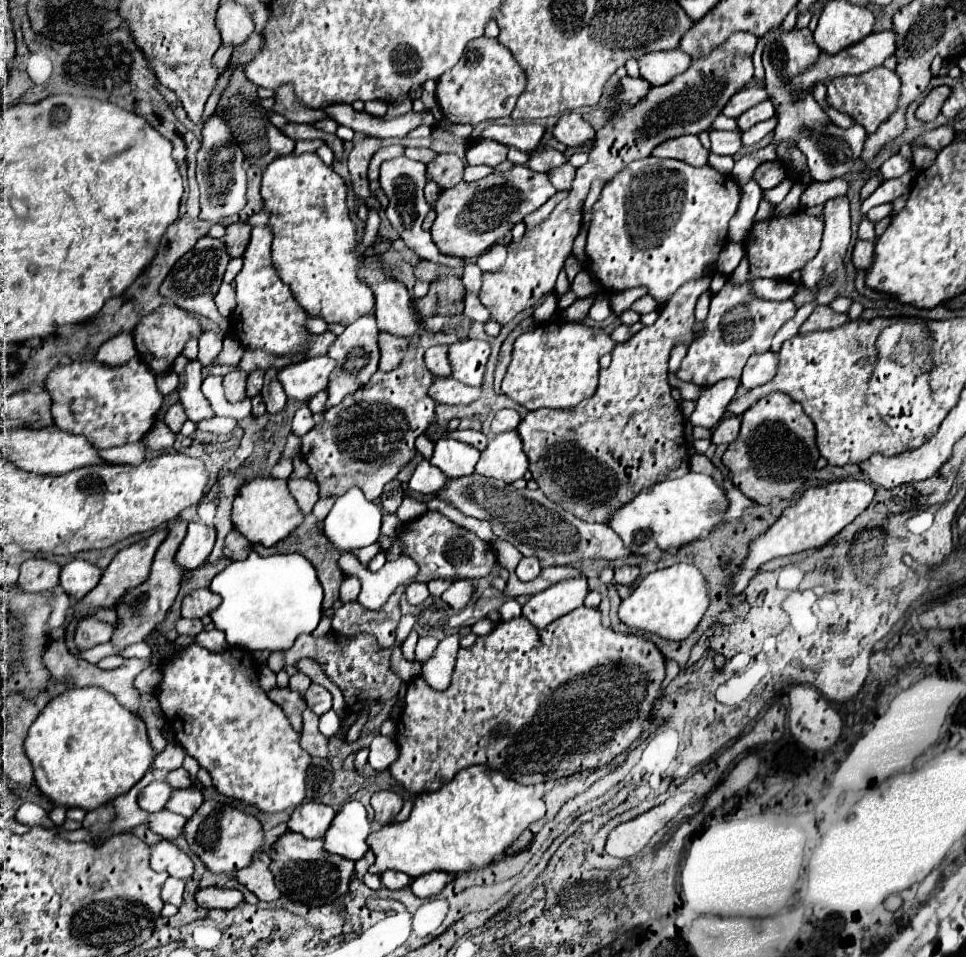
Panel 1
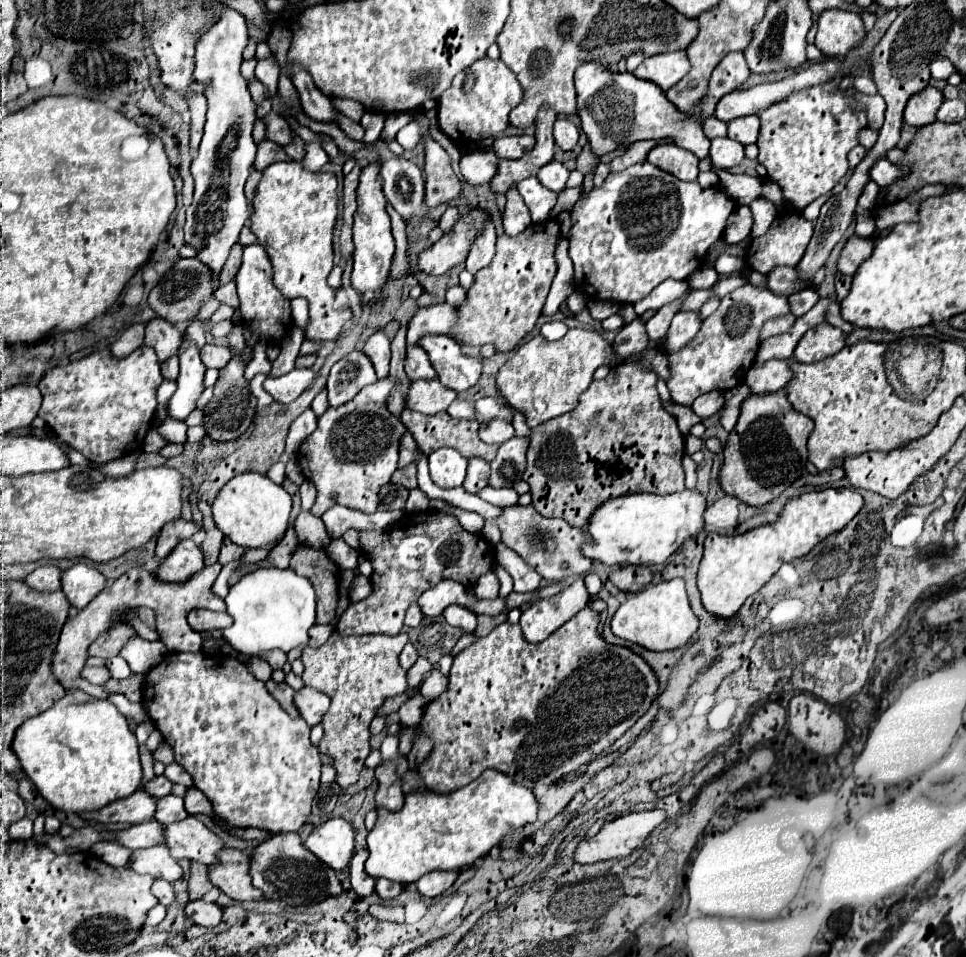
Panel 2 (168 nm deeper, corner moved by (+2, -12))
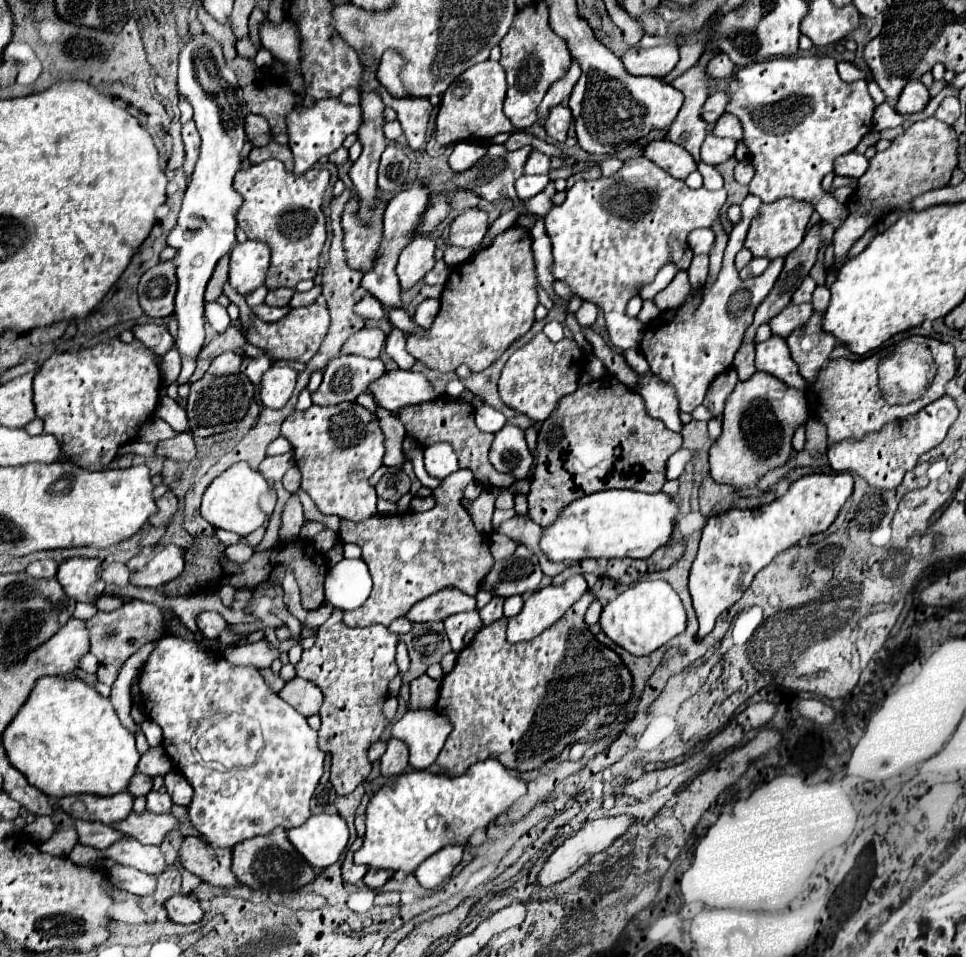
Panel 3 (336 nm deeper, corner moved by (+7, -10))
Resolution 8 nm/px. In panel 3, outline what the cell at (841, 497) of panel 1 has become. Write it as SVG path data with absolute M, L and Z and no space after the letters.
M812 473L792 483L788 493L774 499L770 505L752 511L730 509L710 517L690 569L690 595L700 621L700 637L714 629L716 619L742 597L756 573L770 565L778 553L798 545L806 535L826 531L838 517L840 507L850 499L852 491L854 479L850 473Z

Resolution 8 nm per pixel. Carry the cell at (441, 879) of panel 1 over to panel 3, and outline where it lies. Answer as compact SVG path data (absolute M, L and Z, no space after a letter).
M460 845L440 849L440 853L436 853L436 857L430 857L428 861L424 861L424 865L420 865L420 869L416 869L414 875L424 889L434 889L444 883L444 879L454 871L454 867L460 863L460 859L462 859Z

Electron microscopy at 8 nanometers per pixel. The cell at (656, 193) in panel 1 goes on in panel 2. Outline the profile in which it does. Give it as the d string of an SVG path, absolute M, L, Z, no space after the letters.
M643 161L643 163L637 163L637 165L631 165L629 169L621 171L621 173L609 173L609 177L605 179L605 183L601 187L593 187L587 195L583 195L575 207L571 209L571 231L569 231L569 257L573 259L573 265L575 265L575 287L579 291L583 291L587 297L591 299L603 299L603 301L615 301L615 303L621 303L621 305L633 305L641 299L645 299L651 289L655 289L659 283L663 283L665 279L687 279L697 267L701 267L701 259L705 257L707 249L723 235L723 229L727 225L727 219L729 215L735 211L735 203L721 191L721 189L715 189L715 187L709 187L709 189L701 189L697 183L685 183L685 181L679 181L675 175L671 173L665 173L661 171L659 167L651 165L649 161Z

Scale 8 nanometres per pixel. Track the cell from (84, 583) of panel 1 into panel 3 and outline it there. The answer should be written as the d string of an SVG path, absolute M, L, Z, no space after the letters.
M72 557L66 559L58 567L56 579L60 581L64 593L74 601L96 603L96 599L104 593L104 579L102 567L98 559L84 559Z

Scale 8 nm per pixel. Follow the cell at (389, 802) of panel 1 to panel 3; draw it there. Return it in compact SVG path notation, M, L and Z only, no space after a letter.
M390 739L386 753L380 759L382 777L402 775L406 771L406 767L408 767L408 747L398 739Z

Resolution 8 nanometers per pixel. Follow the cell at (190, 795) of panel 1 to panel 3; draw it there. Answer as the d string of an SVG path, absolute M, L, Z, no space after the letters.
M152 791L146 795L146 809L152 811L152 813L170 813L172 809L172 799L168 793L158 793L158 791Z

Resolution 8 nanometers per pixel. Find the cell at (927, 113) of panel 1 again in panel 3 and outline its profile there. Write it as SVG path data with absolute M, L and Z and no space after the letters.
M910 81L898 97L896 111L902 115L914 115L924 111L930 101L930 91L922 81Z

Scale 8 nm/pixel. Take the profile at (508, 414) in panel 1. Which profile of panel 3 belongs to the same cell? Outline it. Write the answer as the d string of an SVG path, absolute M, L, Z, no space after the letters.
M482 405L476 409L476 427L484 433L496 433L506 425L506 417L492 409L490 405Z

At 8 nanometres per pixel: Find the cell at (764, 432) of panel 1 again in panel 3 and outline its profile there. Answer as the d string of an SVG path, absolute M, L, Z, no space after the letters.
M754 373L748 381L738 381L724 405L722 435L710 447L710 477L734 489L756 487L766 473L792 457L792 435L810 415L806 393L768 377L768 373Z

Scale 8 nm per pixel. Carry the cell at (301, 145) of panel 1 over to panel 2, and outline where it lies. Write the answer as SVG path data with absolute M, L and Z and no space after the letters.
M293 131L293 143L289 143L285 147L285 153L293 159L293 161L301 161L305 157L305 141Z

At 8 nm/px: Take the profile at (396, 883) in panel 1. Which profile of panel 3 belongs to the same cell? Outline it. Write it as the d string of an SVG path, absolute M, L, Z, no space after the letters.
M368 869L366 877L364 877L364 885L370 889L380 889L388 879L392 877L390 871L382 871L382 869Z

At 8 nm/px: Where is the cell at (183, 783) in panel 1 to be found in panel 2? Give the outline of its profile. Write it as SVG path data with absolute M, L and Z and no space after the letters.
M159 775L159 777L153 777L151 781L147 781L143 785L145 793L149 793L151 797L159 799L159 797L165 797L171 793L171 781L165 777L165 775Z

